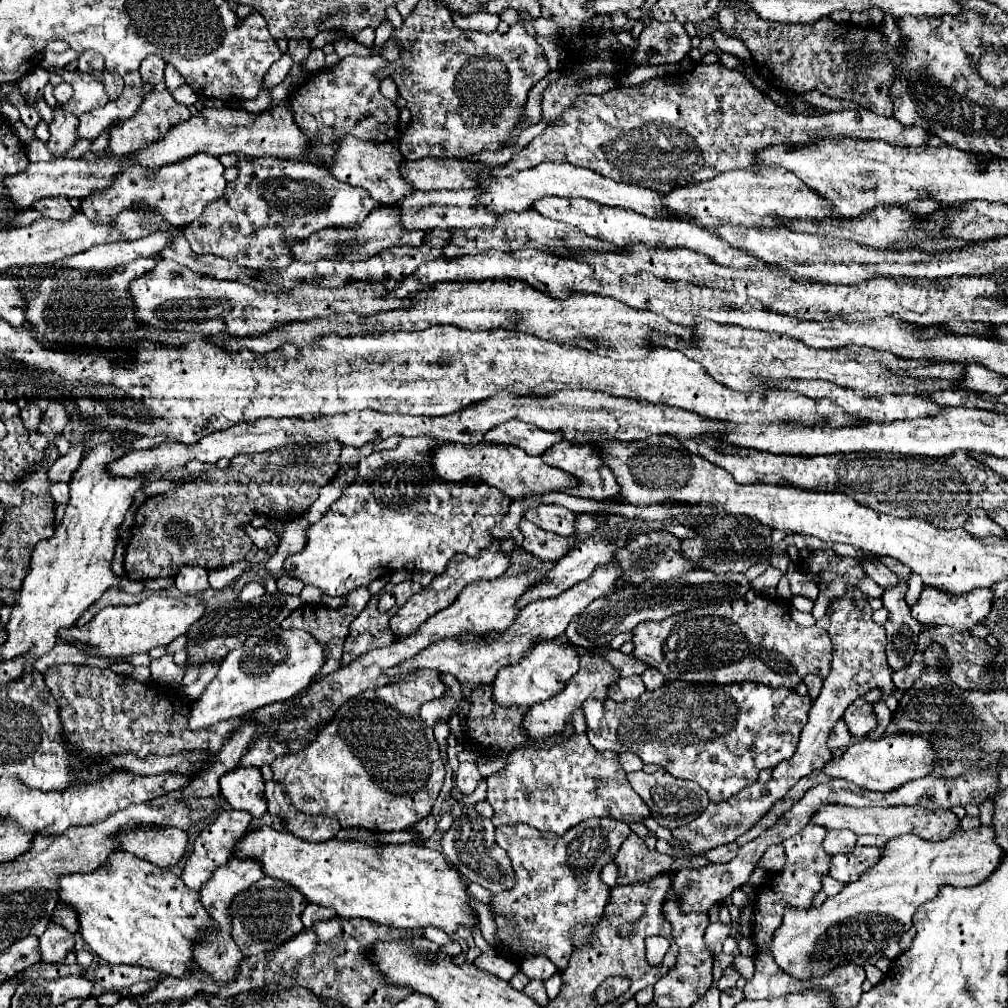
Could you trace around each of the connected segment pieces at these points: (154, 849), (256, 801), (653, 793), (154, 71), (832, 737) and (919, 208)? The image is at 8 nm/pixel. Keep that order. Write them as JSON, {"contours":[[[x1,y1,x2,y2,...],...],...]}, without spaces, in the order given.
{"contours":[[[134,828,120,832,118,842,122,850,156,864,158,868,172,868,184,856,188,846,188,832,178,828]],[[234,768,220,778,222,796,234,810,250,812,260,818,268,810,264,796,264,780,258,768]],[[658,770,654,774,646,774,646,772,632,772,628,776,632,788,640,794,640,798,648,804,652,818,664,826,664,828,680,828,690,824,694,818,698,818,698,814,702,814,702,810,706,810,706,806,710,804,708,794,696,784,696,782,686,782,686,780,678,780,672,774,666,774,666,770]],[[152,54,150,58,142,60,140,74,142,74,144,82,150,82,152,86,158,86,164,80,164,60,162,60,162,56]],[[838,720,836,722,836,726,830,730,830,734,828,734,828,748,830,750,836,750,836,748,848,748,852,744,852,736,850,736,850,732,848,732,848,728,846,728,846,722,842,722,842,720]],[[918,200,918,202,910,202,910,204,906,204,906,206,902,206,902,208,908,208,908,210,912,210,914,214,922,214,922,216,928,216,928,214,932,214,934,212,934,208,946,208,946,206,942,206,942,204,938,204,938,202,930,202,930,200]]]}

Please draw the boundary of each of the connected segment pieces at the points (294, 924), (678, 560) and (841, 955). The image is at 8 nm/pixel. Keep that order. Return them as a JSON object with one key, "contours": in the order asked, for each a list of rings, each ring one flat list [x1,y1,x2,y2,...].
{"contours":[[[264,876,260,882,238,894,238,898,234,898,234,902,230,904,232,938,240,946,244,956,276,950,278,946,288,942,290,936,296,936,304,930,300,914,306,908,306,904,306,898,302,898,302,894,294,890,294,886]],[[662,530,636,534,634,538,630,538,626,548,618,550,618,554,614,556,614,562,618,562,624,570,624,580,622,580,622,584,618,584,618,588,624,588,624,584,638,584,644,580,670,580,670,578,680,576,694,568,694,562,686,560,682,556,680,540]],[[978,826,974,830,962,830,958,828,954,838,946,838,942,842,930,842,916,838,914,834,904,834,894,840,890,840,884,848,884,854,878,864,874,864,868,872,862,874,858,882,850,882,844,886,844,890,828,898,820,908,808,908,808,910,798,910,798,908,786,908,784,918,780,928,774,932,774,938,770,942,770,950,774,954,774,960,778,966,792,974,794,978,808,980,808,978,818,978,826,972,830,972,834,966,854,960,856,964,864,966,866,962,876,964,878,958,888,958,894,960,902,952,898,942,904,932,910,930,912,926,912,916,916,908,932,898,938,896,938,890,942,886,976,886,982,884,1002,862,1004,850,994,842,996,832,988,826]]]}

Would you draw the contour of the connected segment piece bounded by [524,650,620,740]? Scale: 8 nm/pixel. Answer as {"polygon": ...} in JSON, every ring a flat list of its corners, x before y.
{"polygon":[[590,650,580,656,580,670,566,682,564,690,556,694,556,698,548,698,546,702,538,702,538,706,532,706,524,718,524,728,528,730,530,738,542,740,548,736,554,736,564,730,564,726,570,722,570,716,574,708,580,708,586,698,600,698,606,700,606,690,612,686,614,680,618,680,620,674,614,672,614,668,606,662,606,658,598,650]]}

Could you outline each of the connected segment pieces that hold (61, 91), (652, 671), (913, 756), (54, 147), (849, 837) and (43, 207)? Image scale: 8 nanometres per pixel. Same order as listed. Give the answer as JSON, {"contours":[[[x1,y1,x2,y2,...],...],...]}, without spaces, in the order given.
{"contours":[[[60,82,58,86,54,86,54,98,58,100,58,104,64,104,68,102,72,96,72,86,66,84,66,82]],[[648,668,648,670,642,674,642,682,644,682,646,690,656,690,658,686,664,684,664,678,662,678,662,674,660,674,656,668]],[[894,732,892,736,880,738,880,740,864,738,856,744,852,744,844,752,842,758,830,760,822,770,832,778,844,778,844,780,850,780,868,790,890,792,910,780,924,778,932,770,936,760,938,760,938,750,926,738,922,738,920,734]],[[60,108,54,110,54,122,50,124,52,136,48,142,48,150,56,158,62,158,64,152,76,144,76,128,78,128,78,118,74,114]],[[832,830,832,832,828,832,828,836,826,836,822,846,832,856,840,854,840,852,848,854,856,846,856,834,850,832,850,830]],[[54,196,54,198,44,198,42,202,34,202,34,208,46,216,46,218,54,218,54,220,68,220,76,214,76,210,70,206,68,198,62,196]]]}

